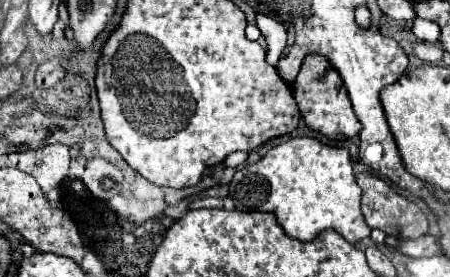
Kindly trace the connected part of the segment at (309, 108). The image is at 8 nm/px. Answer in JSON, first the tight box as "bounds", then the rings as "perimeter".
{"bounds":[293,53,361,139],"perimeter":[[[311,53],[307,55],[307,59],[303,59],[301,71],[293,83],[293,95],[297,99],[305,123],[311,129],[327,135],[329,139],[349,139],[361,131],[361,123],[355,117],[347,89],[343,87],[343,79],[325,57]]]}

